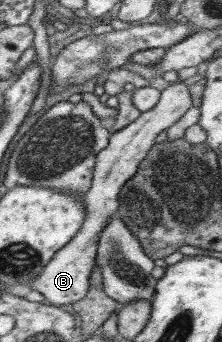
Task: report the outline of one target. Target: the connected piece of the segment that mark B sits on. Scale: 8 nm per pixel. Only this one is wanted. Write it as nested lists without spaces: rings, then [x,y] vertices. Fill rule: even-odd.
[[[176,81],[160,89],[160,98],[153,108],[139,113],[138,117],[125,127],[109,133],[107,146],[96,154],[91,184],[84,195],[85,215],[80,229],[65,246],[55,252],[43,270],[25,285],[31,290],[37,290],[55,307],[71,304],[85,297],[89,275],[94,266],[97,237],[102,226],[117,210],[119,189],[135,174],[138,164],[152,147],[155,136],[177,122],[191,106],[186,84]]]

